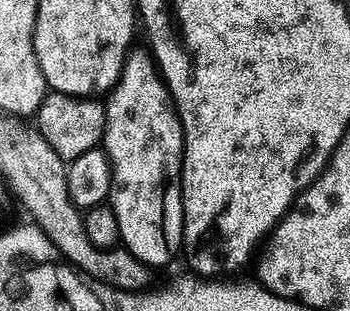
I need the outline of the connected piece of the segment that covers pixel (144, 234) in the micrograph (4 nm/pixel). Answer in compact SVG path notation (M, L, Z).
M131 50L126 56L126 64L122 66L122 72L118 78L118 84L114 90L105 96L106 105L106 128L102 134L101 146L106 155L110 158L110 193L108 196L108 206L116 213L116 225L120 225L120 243L126 250L131 251L141 263L146 264L151 269L162 267L165 263L170 263L174 259L174 254L183 250L182 245L182 222L184 213L182 212L182 126L178 121L178 112L175 111L173 103L170 101L170 92L166 90L166 85L158 74L157 64L145 50Z

